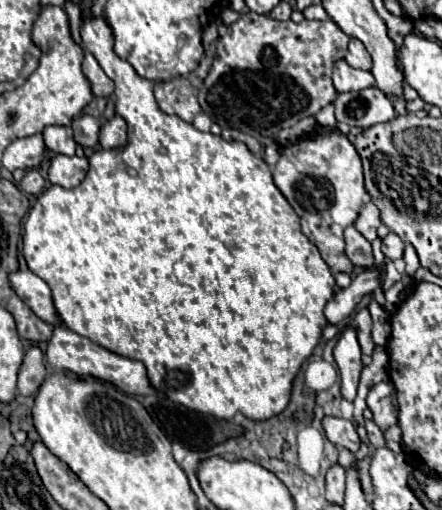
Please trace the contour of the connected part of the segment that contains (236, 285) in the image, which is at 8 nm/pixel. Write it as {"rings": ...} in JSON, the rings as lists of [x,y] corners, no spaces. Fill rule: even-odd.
{"rings":[[[84,17],[80,25],[80,35],[84,47],[96,57],[100,67],[116,85],[116,111],[126,119],[126,123],[130,123],[128,145],[122,149],[96,151],[94,155],[90,155],[90,169],[78,187],[62,189],[60,185],[52,185],[38,197],[36,205],[28,213],[22,237],[24,259],[28,263],[28,269],[48,283],[48,287],[52,289],[56,311],[68,329],[76,331],[82,337],[88,337],[90,341],[102,345],[108,351],[142,361],[148,371],[152,387],[162,391],[170,401],[180,403],[198,413],[214,415],[218,419],[232,419],[236,413],[242,413],[248,419],[272,419],[274,415],[286,409],[292,393],[292,381],[300,371],[302,363],[312,355],[314,347],[322,337],[324,327],[328,325],[324,317],[324,307],[330,299],[334,299],[336,281],[328,265],[320,257],[316,245],[310,243],[300,231],[300,217],[294,213],[292,205],[282,197],[282,193],[274,185],[270,167],[264,163],[264,159],[250,153],[250,149],[244,143],[228,143],[220,135],[202,133],[194,127],[193,121],[186,123],[177,115],[166,114],[160,109],[148,109],[154,105],[150,97],[146,97],[144,101],[130,103],[132,91],[134,97],[138,95],[136,89],[140,89],[140,77],[136,77],[138,73],[130,63],[122,61],[114,53],[114,35],[110,33],[110,25],[106,25],[106,19]],[[142,107],[146,107],[148,111],[142,113]]]}

